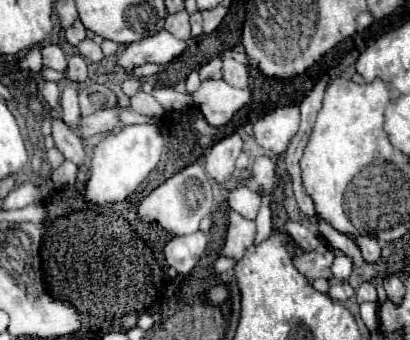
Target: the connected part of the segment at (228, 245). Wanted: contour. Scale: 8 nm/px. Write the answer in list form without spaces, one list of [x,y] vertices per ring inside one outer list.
[[[228,210],[228,230],[226,230],[222,256],[240,260],[252,242],[254,242],[254,222],[242,218],[234,210]]]

